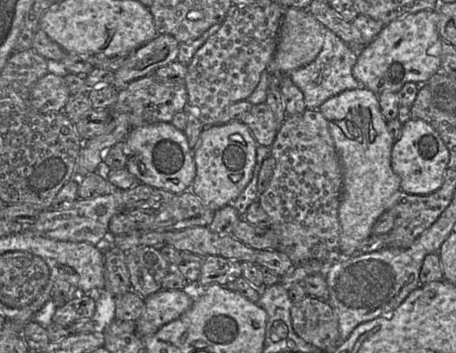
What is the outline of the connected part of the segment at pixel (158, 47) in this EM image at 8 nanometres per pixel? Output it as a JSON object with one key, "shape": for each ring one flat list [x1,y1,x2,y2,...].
{"shape":[[158,34,153,40,135,50,127,56,123,65,114,72,115,79,113,86,121,89,131,81,154,74,154,72,163,66,177,61,180,43,169,34]]}

